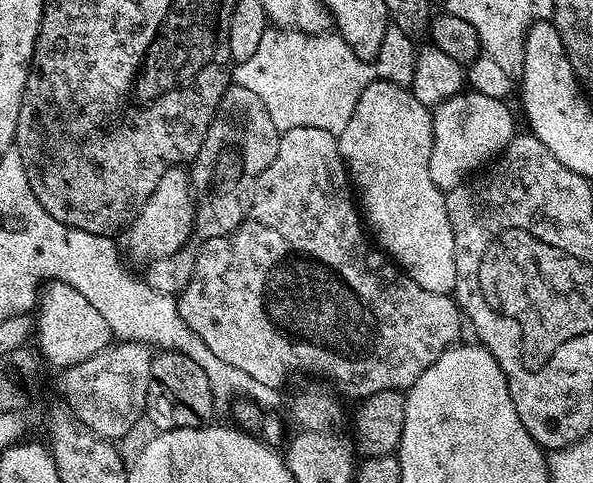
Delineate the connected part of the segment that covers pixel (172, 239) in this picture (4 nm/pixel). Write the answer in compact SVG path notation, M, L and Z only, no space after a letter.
M174 166L161 176L157 188L145 200L139 214L131 223L127 234L127 250L140 264L157 260L177 252L191 239L191 230L195 226L195 198L191 194L191 176L183 166Z

